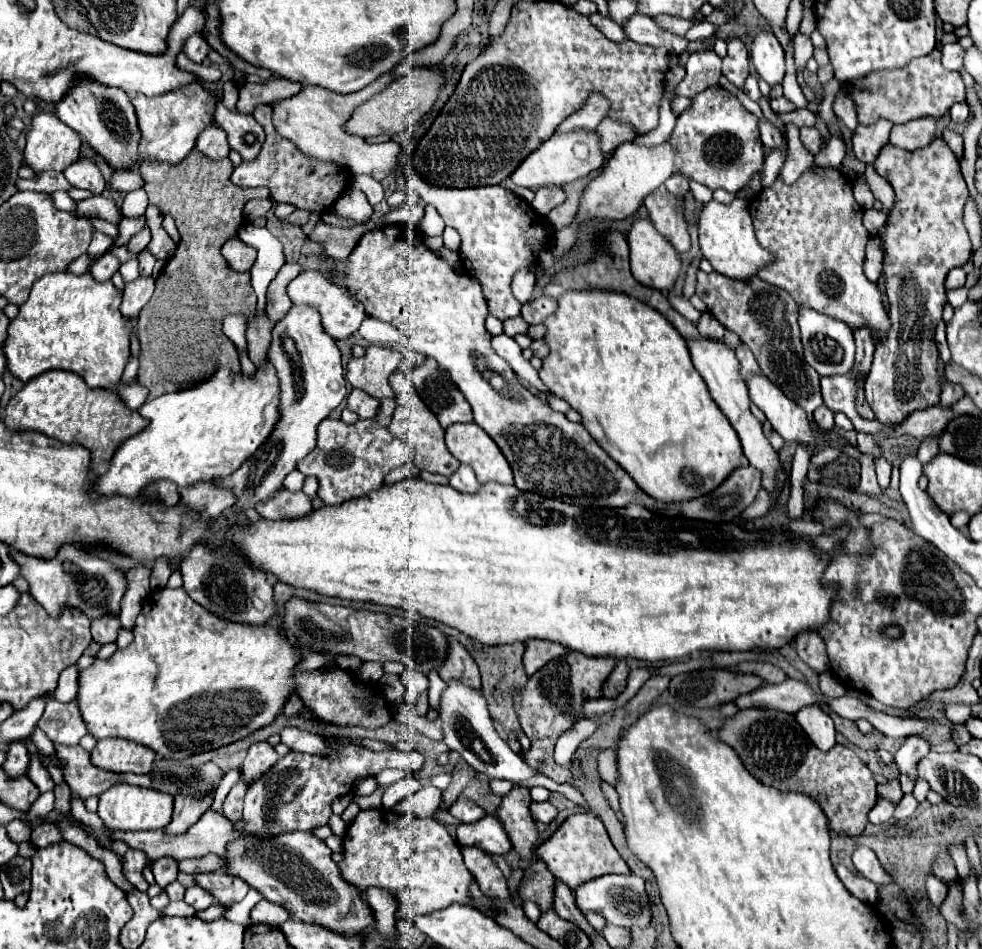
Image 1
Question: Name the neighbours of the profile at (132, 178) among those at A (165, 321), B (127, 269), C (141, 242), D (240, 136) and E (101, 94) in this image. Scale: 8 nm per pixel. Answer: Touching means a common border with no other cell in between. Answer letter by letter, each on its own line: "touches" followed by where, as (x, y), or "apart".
A: touches (141, 176)
B: apart
C: apart
D: apart
E: touches (124, 168)

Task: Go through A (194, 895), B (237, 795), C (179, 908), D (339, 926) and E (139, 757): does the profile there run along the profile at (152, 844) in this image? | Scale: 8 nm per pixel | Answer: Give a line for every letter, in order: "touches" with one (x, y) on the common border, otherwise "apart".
A: apart
B: touches (227, 817)
C: apart
D: touches (230, 843)
E: apart

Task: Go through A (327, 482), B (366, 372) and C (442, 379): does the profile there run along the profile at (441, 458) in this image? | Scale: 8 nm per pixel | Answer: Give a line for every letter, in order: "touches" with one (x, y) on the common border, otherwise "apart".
A: touches (401, 439)
B: touches (389, 383)
C: touches (430, 410)

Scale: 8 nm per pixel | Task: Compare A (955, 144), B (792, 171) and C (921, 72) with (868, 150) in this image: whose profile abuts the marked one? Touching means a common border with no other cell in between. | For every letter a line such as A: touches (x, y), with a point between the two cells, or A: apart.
A: apart
B: apart
C: touches (876, 120)

